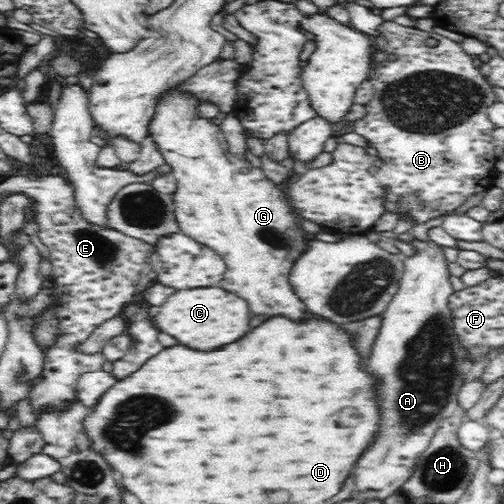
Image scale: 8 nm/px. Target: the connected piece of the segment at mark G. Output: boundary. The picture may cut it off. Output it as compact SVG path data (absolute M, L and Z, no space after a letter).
M174 87L159 100L156 114L149 124L149 134L154 136L160 156L172 167L171 174L177 180L173 201L180 232L200 244L210 246L226 260L226 272L220 286L228 292L240 294L240 298L248 302L252 316L286 316L300 322L306 318L306 308L288 282L288 268L292 268L296 258L306 250L306 240L298 218L289 206L284 187L278 187L268 180L261 167L254 167L250 161L232 155L220 127L211 119L196 115L194 108L198 106L194 97L186 97L178 93L178 87Z

